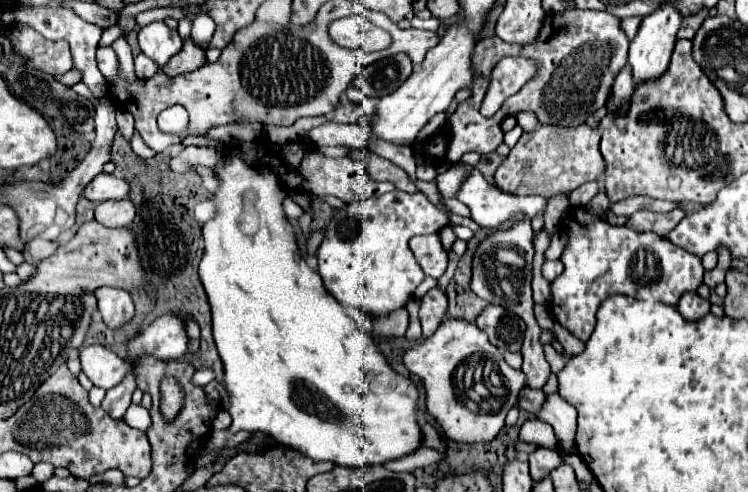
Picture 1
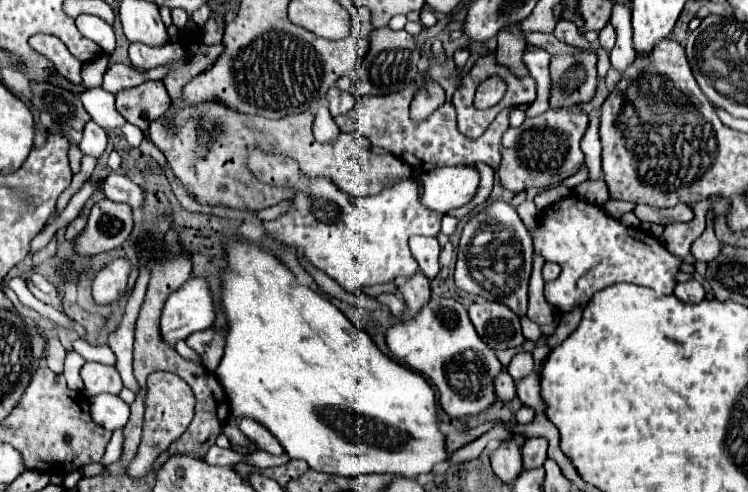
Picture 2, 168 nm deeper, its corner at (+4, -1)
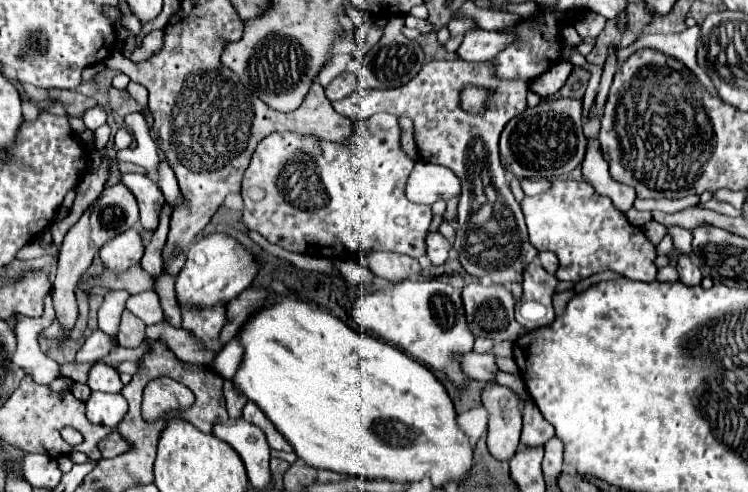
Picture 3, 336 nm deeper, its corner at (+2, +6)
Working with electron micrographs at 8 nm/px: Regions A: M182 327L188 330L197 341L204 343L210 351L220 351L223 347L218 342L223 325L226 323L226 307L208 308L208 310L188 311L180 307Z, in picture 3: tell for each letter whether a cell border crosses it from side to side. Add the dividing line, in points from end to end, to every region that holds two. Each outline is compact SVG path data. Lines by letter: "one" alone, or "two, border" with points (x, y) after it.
A: one

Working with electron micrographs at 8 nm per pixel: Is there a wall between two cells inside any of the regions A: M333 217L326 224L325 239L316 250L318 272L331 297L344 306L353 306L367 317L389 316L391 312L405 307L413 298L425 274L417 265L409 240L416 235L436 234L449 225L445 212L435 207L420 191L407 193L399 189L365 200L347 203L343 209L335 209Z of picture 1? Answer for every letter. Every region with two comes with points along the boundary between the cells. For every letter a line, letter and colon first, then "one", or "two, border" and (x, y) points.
A: one

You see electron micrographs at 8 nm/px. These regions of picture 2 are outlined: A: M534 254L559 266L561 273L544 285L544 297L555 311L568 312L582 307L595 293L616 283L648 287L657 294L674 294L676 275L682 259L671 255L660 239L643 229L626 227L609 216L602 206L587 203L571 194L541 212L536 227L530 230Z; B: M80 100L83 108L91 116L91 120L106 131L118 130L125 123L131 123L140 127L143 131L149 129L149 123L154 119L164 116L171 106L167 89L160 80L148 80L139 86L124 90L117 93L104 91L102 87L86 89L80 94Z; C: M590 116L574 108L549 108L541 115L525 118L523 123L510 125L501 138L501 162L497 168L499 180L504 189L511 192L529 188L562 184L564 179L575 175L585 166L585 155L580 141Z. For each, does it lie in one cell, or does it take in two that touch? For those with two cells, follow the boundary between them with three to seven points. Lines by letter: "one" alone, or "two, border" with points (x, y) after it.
A: one
B: two, border (114, 94), (116, 110), (128, 121)
C: one

